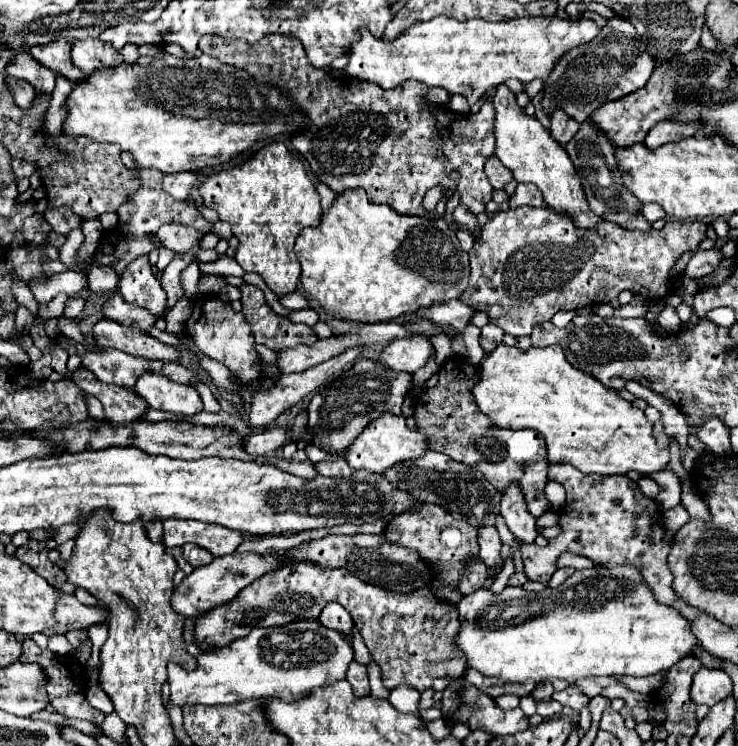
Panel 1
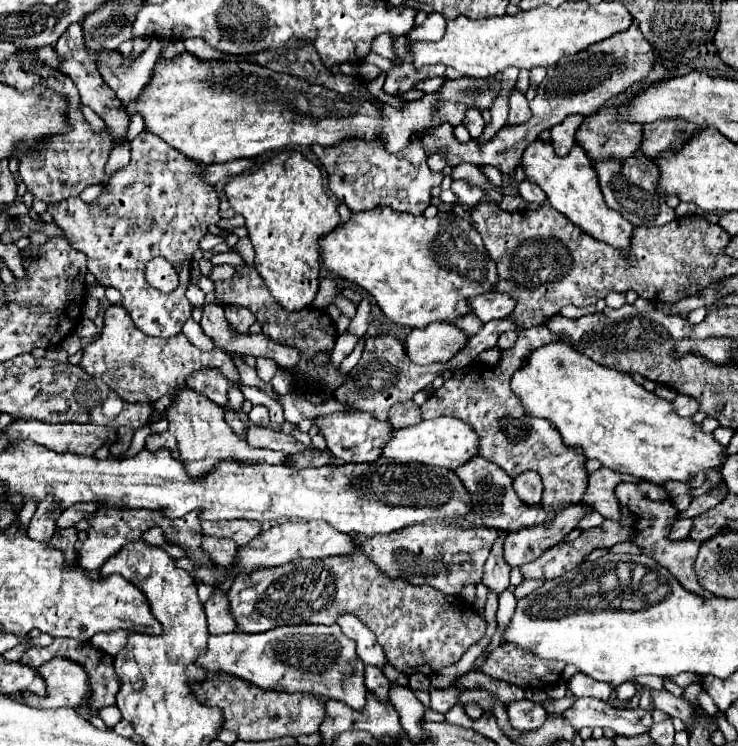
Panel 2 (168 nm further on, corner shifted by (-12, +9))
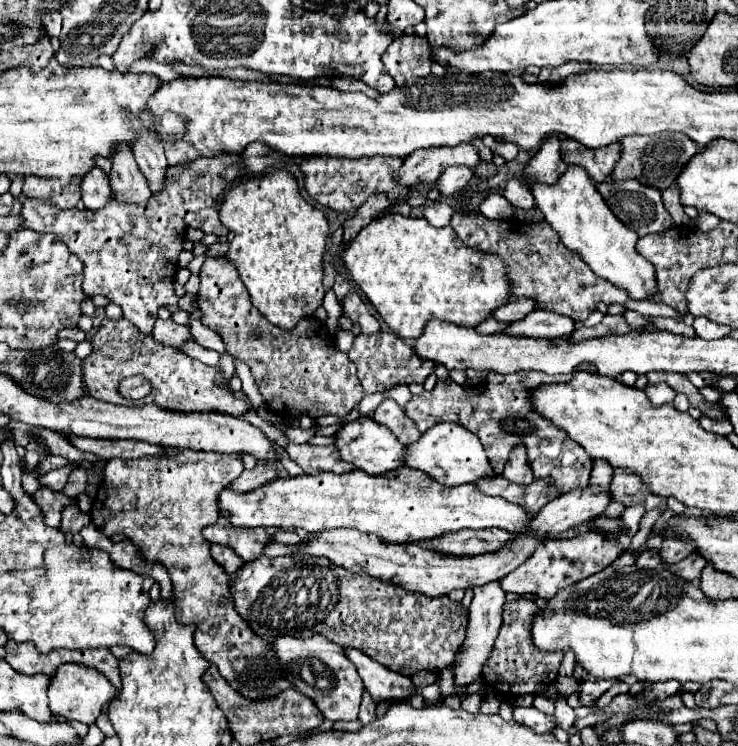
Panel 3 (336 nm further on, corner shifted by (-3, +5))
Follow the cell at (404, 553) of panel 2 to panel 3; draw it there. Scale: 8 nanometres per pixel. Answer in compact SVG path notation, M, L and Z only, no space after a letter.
M487 528L487 530L463 530L453 532L447 536L441 536L439 540L431 540L433 548L439 552L447 552L453 556L477 556L487 552L497 552L503 546L509 546L517 536L511 532L503 532L499 528Z

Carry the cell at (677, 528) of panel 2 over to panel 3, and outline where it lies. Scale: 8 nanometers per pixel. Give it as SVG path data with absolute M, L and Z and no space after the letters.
M647 550L647 552L643 552L639 558L637 558L637 562L635 562L635 566L639 568L639 570L653 570L653 568L657 568L661 564L661 558L659 558L659 552L657 550Z

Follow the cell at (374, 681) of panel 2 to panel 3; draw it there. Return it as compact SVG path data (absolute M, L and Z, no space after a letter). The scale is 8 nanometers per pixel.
M367 692L363 694L363 702L361 702L361 712L359 712L359 722L363 726L371 724L375 720L375 702L371 700L371 696L367 696Z

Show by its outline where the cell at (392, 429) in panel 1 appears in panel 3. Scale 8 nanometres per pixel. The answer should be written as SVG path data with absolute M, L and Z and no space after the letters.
M443 422L429 428L417 442L407 446L407 464L417 468L431 478L435 478L443 486L459 486L459 484L475 484L481 478L493 478L495 472L487 460L487 454L479 442L479 438L465 430L459 424Z

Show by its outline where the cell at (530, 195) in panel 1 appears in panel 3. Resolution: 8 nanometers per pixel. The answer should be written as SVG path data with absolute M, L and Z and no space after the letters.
M511 178L505 186L505 192L503 196L511 202L511 206L515 208L523 208L523 210L529 210L535 206L533 202L533 196L531 192L527 192L527 186L521 184L521 178Z

